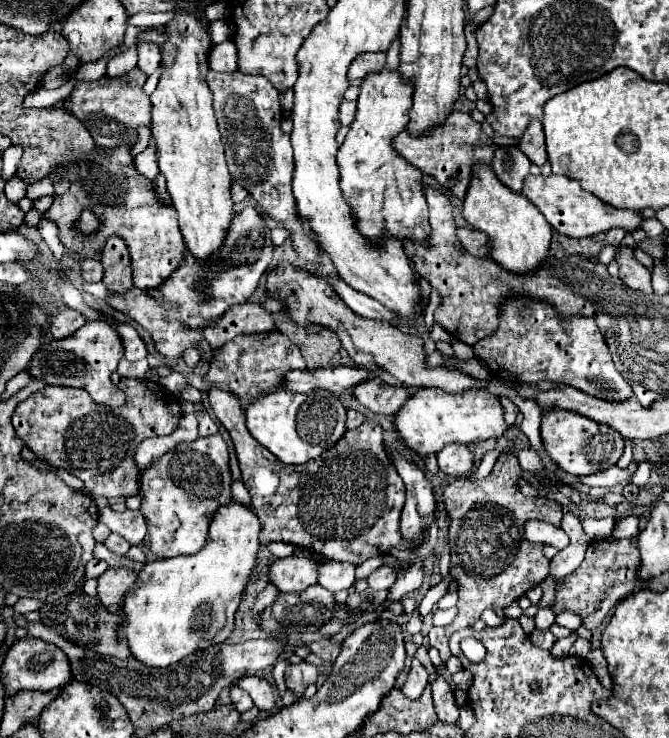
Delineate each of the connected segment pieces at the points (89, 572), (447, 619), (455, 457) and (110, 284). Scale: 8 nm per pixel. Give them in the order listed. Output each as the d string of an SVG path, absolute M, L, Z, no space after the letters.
M91 559L89 563L87 563L87 569L85 569L85 577L83 577L83 581L81 581L81 587L85 585L85 581L91 578L98 578L101 574L103 574L107 570L107 563L105 561L101 561L101 559Z
M457 607L447 609L447 611L437 609L437 611L433 613L433 625L449 625L449 623L453 621L453 617L455 617L455 615L457 615Z
M447 445L437 453L439 469L447 475L467 475L473 467L473 455L465 445Z
M111 235L103 247L101 253L101 265L105 269L103 283L113 293L127 293L133 289L133 269L131 269L131 257L129 247L125 241L117 235Z

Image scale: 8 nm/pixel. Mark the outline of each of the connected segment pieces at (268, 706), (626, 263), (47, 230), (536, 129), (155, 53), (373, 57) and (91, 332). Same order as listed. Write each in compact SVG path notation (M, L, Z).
M259 675L243 677L239 681L239 687L245 689L251 695L251 699L253 699L253 703L255 703L257 709L261 709L261 711L275 709L279 695L277 695L275 687L269 681L265 681L263 677L259 677Z
M621 245L617 249L617 255L615 255L615 261L619 265L619 279L631 287L631 289L639 289L643 291L645 295L653 293L651 289L651 271L645 269L633 255L633 247L627 247L627 245Z
M41 217L37 229L41 231L41 235L43 235L43 239L47 241L49 249L53 251L53 255L55 255L55 259L57 259L58 269L63 270L64 268L60 261L61 257L65 255L65 247L63 247L63 243L61 243L61 239L59 239L59 227L57 227L57 223L55 223L53 219L49 219L49 217Z
M531 121L523 137L519 139L519 149L535 163L537 167L543 167L547 163L547 151L545 151L545 135L541 121Z
M139 41L137 43L137 53L139 53L139 69L145 75L151 75L159 63L161 63L161 47L151 41Z
M363 53L349 65L349 79L363 79L373 71L381 71L385 67L385 53Z
M105 319L85 323L77 333L61 339L47 341L31 359L29 373L35 379L43 379L49 385L65 385L85 389L93 401L109 407L119 407L126 403L124 393L111 380L111 373L123 359L123 345L117 327Z

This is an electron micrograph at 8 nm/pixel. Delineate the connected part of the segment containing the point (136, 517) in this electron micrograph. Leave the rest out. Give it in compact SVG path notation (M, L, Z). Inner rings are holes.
M109 505L99 511L99 521L105 523L113 533L125 537L131 545L139 545L147 535L147 521L141 511L113 511Z

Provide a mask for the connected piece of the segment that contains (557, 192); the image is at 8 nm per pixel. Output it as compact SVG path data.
M527 175L523 185L523 195L545 215L545 219L553 225L553 229L569 237L589 237L607 231L611 227L621 227L633 233L643 223L641 213L629 213L629 209L613 209L613 205L605 205L605 201L601 201L599 197L585 193L585 189L577 185L577 181L561 175L549 175L549 177Z

